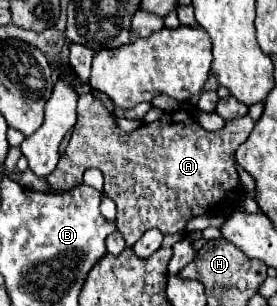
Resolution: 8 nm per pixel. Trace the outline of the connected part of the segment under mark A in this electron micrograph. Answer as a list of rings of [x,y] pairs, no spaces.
[[[88,93],[78,99],[78,123],[56,171],[46,179],[56,191],[70,191],[80,185],[80,175],[88,167],[100,169],[104,175],[102,193],[116,203],[118,231],[124,235],[126,245],[132,247],[152,227],[158,227],[164,235],[180,233],[190,217],[224,205],[232,191],[236,203],[238,171],[232,153],[248,139],[252,129],[254,119],[246,115],[226,121],[220,131],[206,131],[186,109],[176,109],[150,125],[126,133],[116,125],[106,105]]]

